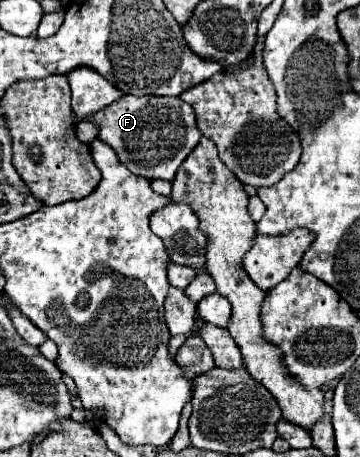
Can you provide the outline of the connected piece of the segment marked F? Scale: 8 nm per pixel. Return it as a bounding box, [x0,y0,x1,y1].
[88,95,202,181]

